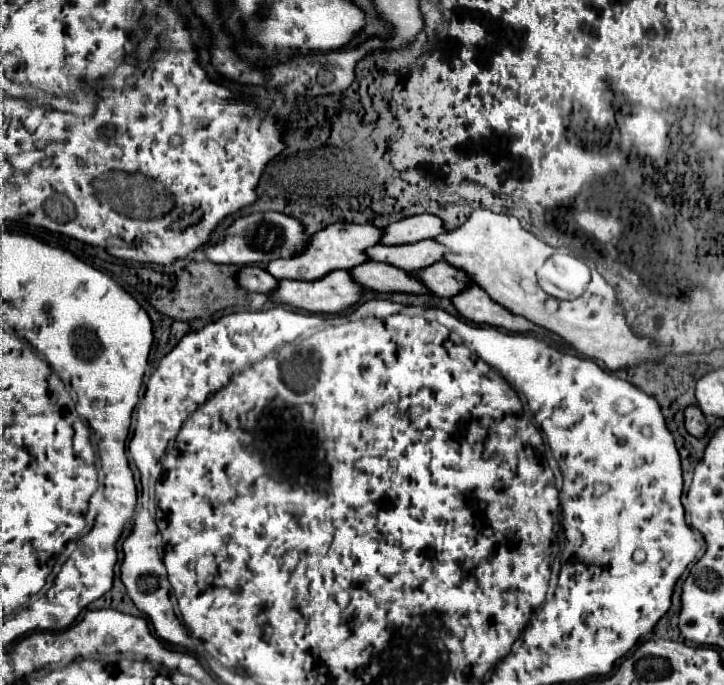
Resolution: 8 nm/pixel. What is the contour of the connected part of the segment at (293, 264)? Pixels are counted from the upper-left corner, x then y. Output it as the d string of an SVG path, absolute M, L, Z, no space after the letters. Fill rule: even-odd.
M334 223L320 231L316 231L304 251L292 255L292 259L272 259L266 265L266 271L272 273L276 279L296 279L296 281L316 281L318 277L324 277L330 273L330 269L352 269L354 265L360 265L368 261L366 249L378 243L378 237L382 235L382 229L374 225L354 225L354 223Z

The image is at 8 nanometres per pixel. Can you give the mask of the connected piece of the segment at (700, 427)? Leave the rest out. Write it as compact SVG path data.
M688 405L684 409L684 421L686 421L686 431L694 437L702 437L708 429L708 423L698 405Z

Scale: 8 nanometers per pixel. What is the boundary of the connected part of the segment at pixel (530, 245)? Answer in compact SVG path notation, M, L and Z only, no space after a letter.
M476 209L460 227L450 231L444 229L434 239L448 249L444 261L464 271L470 281L482 287L496 303L506 307L510 313L522 315L534 325L562 337L582 355L602 361L610 371L626 365L638 365L642 361L658 359L664 355L662 347L652 343L652 339L638 339L634 335L624 319L622 307L616 303L614 289L600 277L594 263L590 263L592 281L586 293L582 293L574 301L558 301L556 311L546 309L546 301L550 299L550 295L540 289L536 271L538 265L544 265L544 261L550 257L550 247L542 243L534 233L526 231L520 225L518 217L494 213L490 209Z

